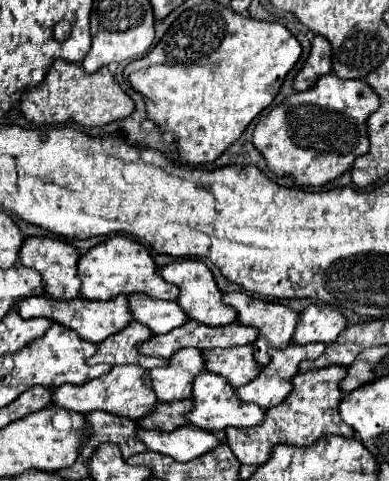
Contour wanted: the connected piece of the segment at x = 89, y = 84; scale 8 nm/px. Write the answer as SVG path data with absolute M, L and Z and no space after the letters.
M58 59L48 69L44 81L22 95L20 111L28 121L36 125L60 125L74 121L82 127L102 127L128 117L134 111L134 103L114 81L108 67L102 67L96 73L88 75L78 63Z

